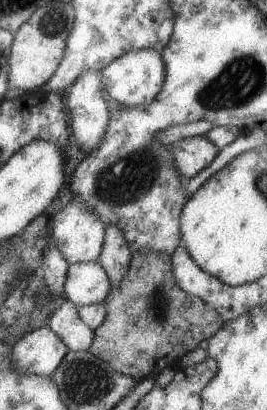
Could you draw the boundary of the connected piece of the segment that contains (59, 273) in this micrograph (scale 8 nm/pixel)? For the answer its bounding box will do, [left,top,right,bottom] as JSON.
[38,242,68,301]

